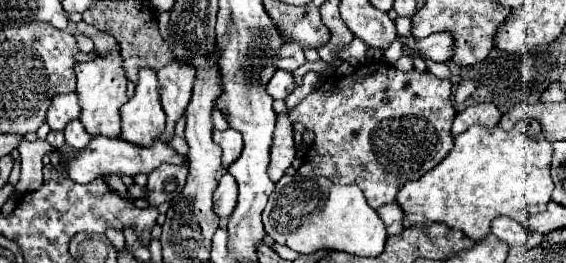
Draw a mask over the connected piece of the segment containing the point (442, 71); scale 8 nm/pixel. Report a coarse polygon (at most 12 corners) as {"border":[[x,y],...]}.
{"border":[[425,59],[429,72],[440,79],[450,76],[445,63]]}

